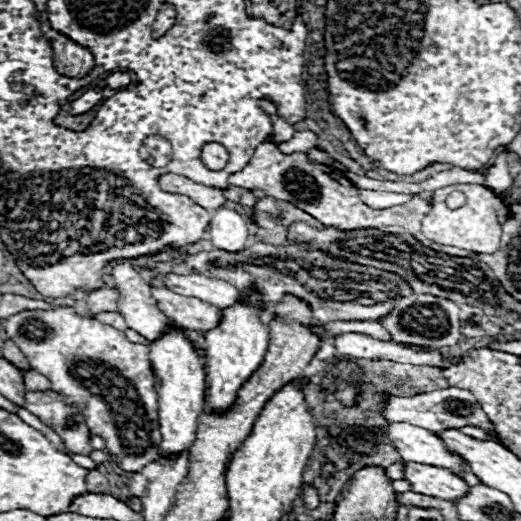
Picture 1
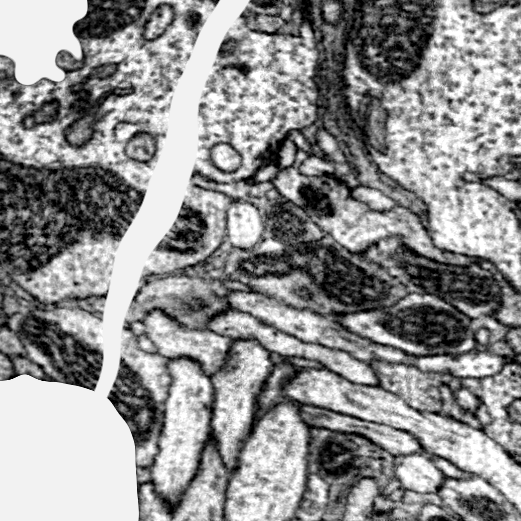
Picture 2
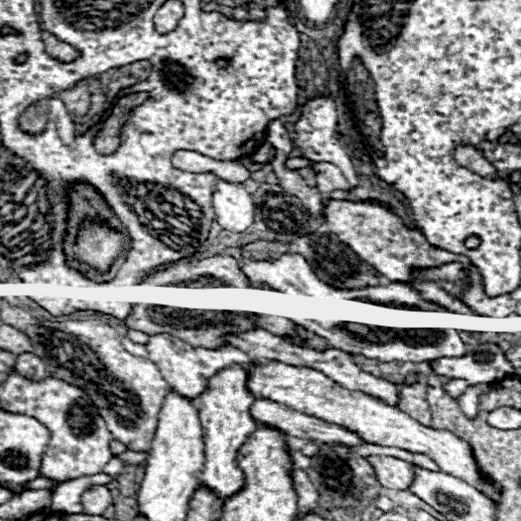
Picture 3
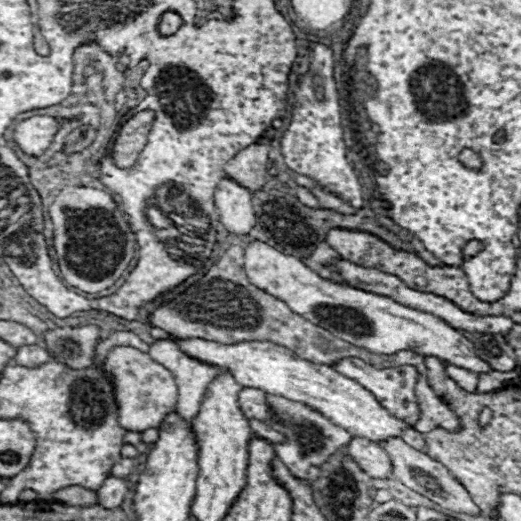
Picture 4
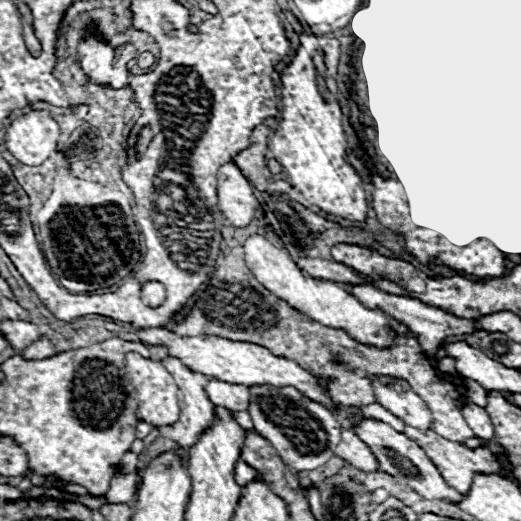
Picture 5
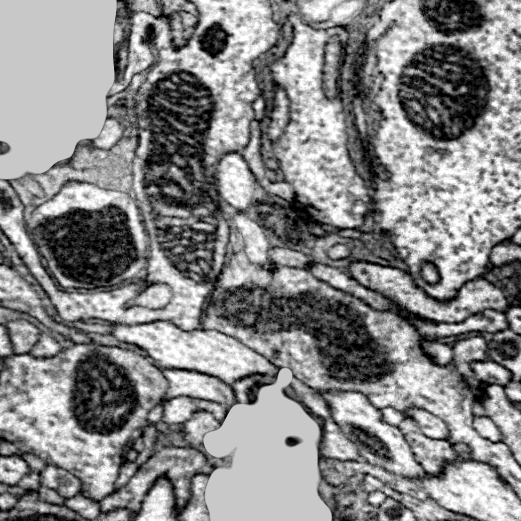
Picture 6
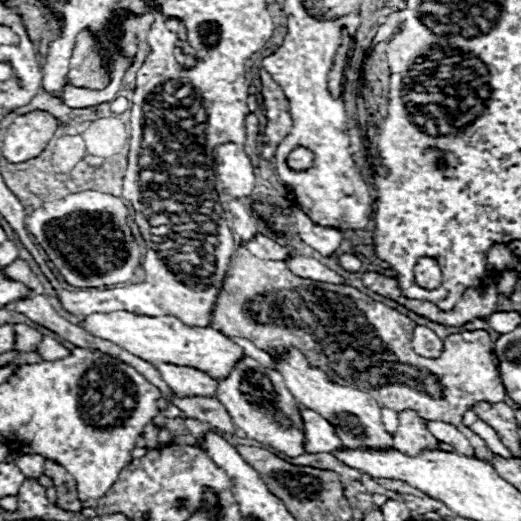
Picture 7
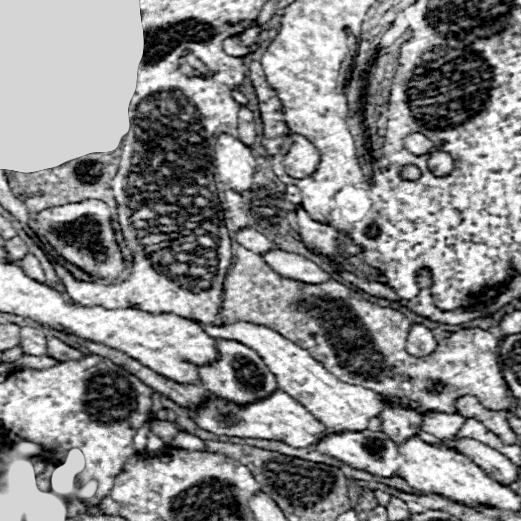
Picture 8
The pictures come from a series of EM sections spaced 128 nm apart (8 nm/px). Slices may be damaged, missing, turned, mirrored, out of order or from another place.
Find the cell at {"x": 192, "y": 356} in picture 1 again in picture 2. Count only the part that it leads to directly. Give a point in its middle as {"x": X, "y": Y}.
{"x": 187, "y": 412}

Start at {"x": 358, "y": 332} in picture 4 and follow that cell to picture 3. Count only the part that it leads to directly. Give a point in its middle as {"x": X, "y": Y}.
{"x": 395, "y": 332}

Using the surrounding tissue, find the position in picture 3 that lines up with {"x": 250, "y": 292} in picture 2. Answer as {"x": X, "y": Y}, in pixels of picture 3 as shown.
{"x": 237, "y": 279}

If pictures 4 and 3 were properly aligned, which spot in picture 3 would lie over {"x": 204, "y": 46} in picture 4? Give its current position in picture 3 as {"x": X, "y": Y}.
{"x": 204, "y": 38}

